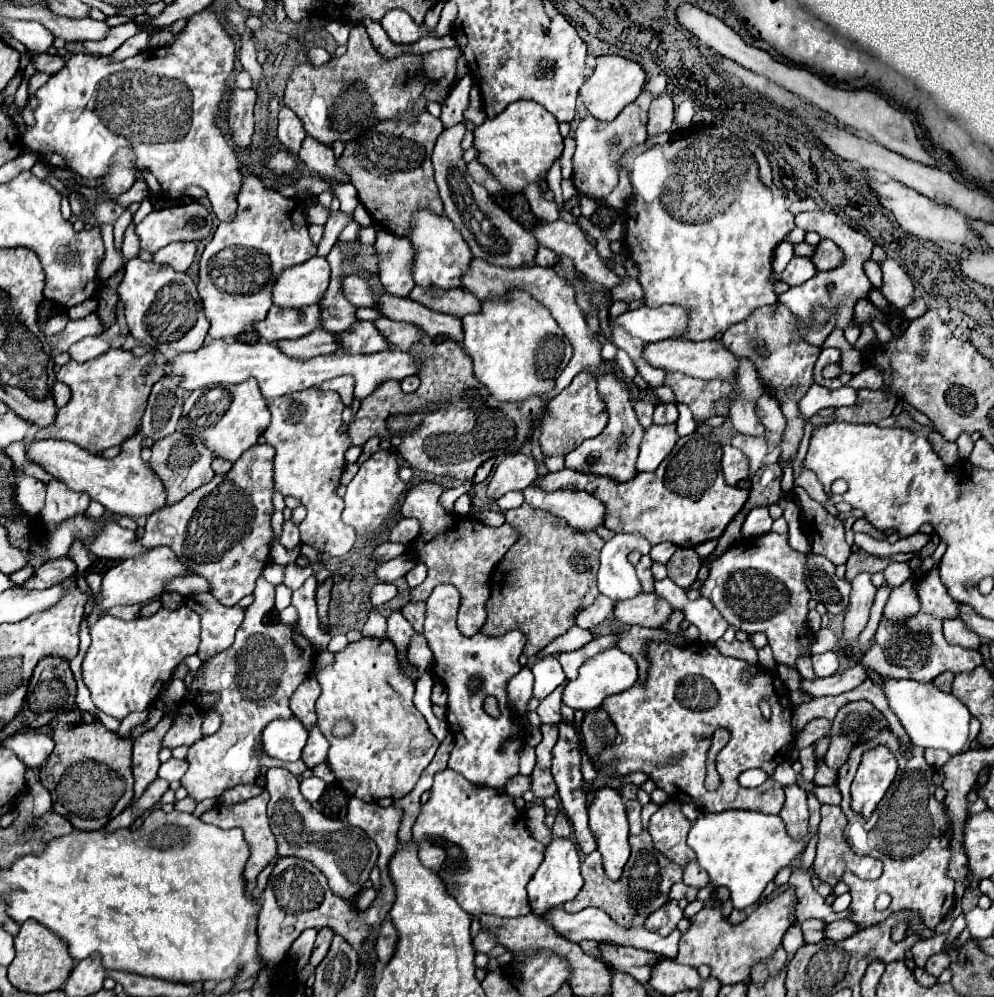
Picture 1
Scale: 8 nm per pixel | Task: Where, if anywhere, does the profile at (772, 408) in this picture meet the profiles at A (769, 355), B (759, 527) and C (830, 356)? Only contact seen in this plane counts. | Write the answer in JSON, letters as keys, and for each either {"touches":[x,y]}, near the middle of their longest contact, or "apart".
{"A":{"touches":[781,410]},"B":"apart","C":"apart"}

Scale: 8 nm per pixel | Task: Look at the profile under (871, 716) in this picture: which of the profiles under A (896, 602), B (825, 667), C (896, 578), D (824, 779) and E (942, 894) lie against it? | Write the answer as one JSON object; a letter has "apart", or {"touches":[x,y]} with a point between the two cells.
{"A":"apart","B":"apart","C":"apart","D":{"touches":[829,766]},"E":{"touches":[861,744]}}

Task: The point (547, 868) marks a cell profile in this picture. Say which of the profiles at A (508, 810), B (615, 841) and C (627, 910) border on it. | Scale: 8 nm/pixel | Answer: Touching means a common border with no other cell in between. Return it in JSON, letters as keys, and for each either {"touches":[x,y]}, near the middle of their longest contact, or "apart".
{"A":{"touches":[531,878]},"B":"apart","C":{"touches":[582,885]}}

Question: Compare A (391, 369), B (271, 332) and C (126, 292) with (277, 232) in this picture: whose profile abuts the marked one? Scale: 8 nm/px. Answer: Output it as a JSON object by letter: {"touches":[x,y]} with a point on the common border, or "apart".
{"A":{"touches":[224,338]},"B":{"touches":[261,320]},"C":{"touches":[202,307]}}

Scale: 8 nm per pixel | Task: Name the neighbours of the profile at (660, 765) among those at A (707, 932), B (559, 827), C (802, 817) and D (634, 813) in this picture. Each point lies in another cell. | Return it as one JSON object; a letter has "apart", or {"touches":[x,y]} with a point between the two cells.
{"A":"apart","B":"apart","C":{"touches":[783,800]},"D":"apart"}

